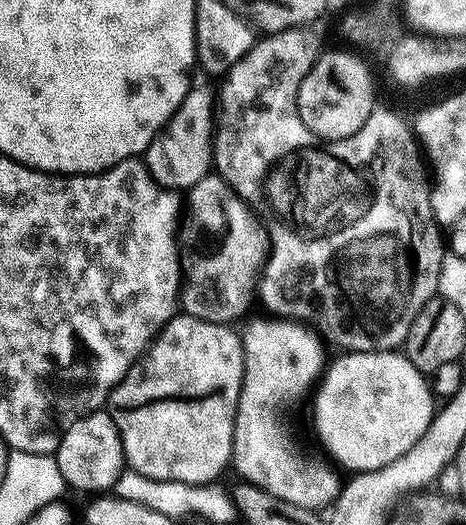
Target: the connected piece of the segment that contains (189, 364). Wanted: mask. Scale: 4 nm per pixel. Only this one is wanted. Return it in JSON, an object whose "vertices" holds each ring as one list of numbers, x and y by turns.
{"vertices":[[176,315,151,342,145,356,116,383,109,398,109,412,121,435,126,464,132,470,151,480,210,485,229,469,244,359,240,334,231,329,234,328,230,324,218,325,190,315]]}

